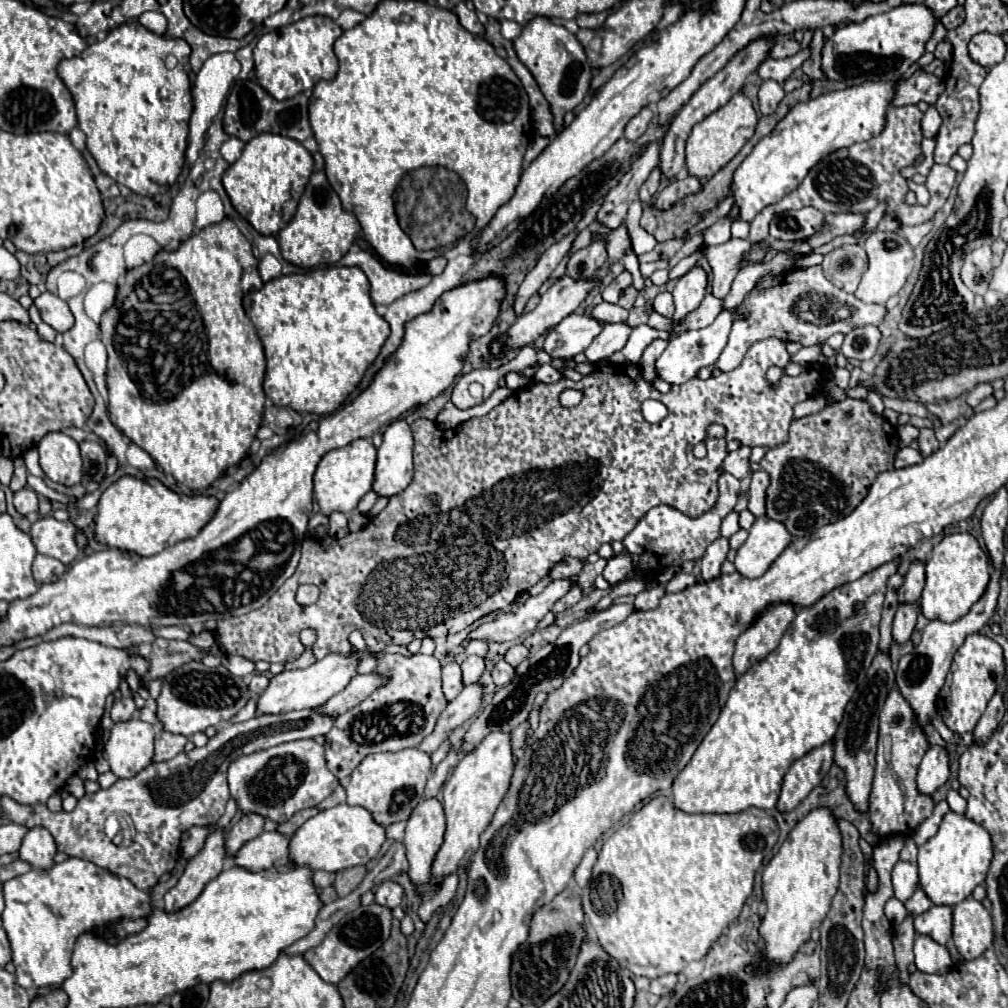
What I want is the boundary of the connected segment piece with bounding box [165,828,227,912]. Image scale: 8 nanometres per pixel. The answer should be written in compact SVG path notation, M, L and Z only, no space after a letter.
M211 828L209 836L207 836L207 840L205 840L203 850L187 862L185 872L181 874L179 882L165 894L165 910L167 910L167 912L173 912L173 910L179 910L179 908L185 908L187 904L191 904L191 902L203 892L205 884L207 884L209 880L213 880L213 878L223 870L225 858L227 858L227 854L225 854L225 828Z

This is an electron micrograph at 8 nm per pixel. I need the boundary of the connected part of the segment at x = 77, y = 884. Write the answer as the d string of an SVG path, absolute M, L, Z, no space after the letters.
M67 858L59 864L53 864L47 870L29 870L27 874L15 876L3 884L3 898L5 910L1 914L3 928L9 936L11 950L13 950L13 964L17 974L17 984L23 988L41 988L41 986L61 986L68 976L71 976L71 957L75 940L97 926L107 922L115 924L115 934L111 934L111 942L127 934L141 932L147 924L147 916L151 912L151 898L149 892L135 888L127 878L115 876L113 872L95 866L89 860L81 858Z

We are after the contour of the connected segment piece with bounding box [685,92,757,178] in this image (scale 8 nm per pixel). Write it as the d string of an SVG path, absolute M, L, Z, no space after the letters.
M739 92L735 94L723 108L709 114L705 120L697 122L687 138L687 170L695 178L711 178L715 176L741 148L743 144L753 136L757 126L757 112L751 104L751 100Z

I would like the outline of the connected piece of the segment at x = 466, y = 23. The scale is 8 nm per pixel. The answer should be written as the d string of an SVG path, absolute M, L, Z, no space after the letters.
M459 2L459 4L455 6L455 14L459 16L459 22L463 24L463 28L469 30L471 34L483 34L483 32L485 32L483 24L477 20L477 14L475 14L473 10L469 10L469 8L465 6L465 2Z

